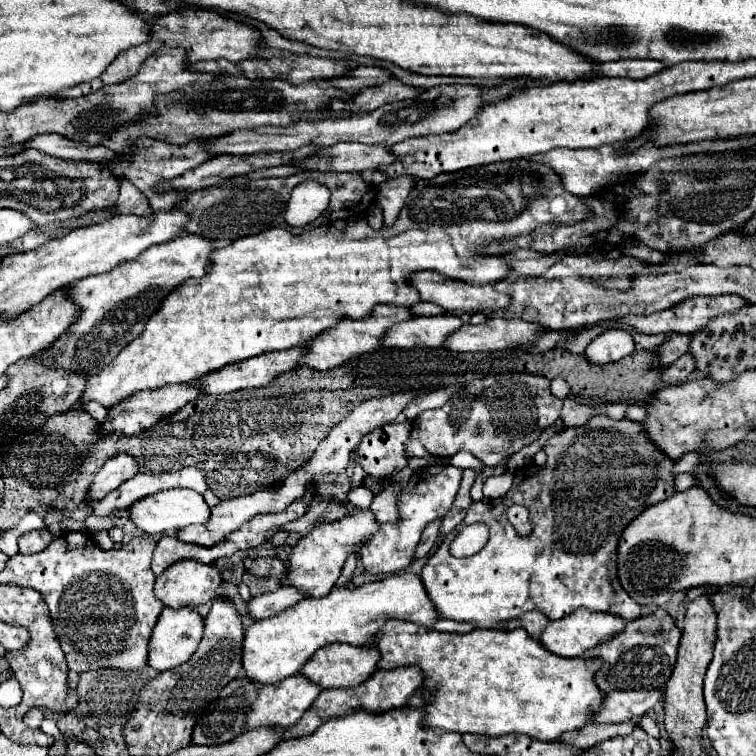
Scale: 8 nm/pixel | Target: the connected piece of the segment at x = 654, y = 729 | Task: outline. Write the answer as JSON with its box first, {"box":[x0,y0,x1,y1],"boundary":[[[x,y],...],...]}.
{"box":[640,714,660,739],"boundary":[[[645,714],[641,717],[640,726],[650,736],[652,736],[656,739],[660,738],[660,729],[659,729],[657,723],[647,714]]]}

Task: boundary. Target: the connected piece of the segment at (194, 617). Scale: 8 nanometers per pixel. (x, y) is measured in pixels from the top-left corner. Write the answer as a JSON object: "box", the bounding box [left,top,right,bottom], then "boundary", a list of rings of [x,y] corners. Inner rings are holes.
{"box":[148,607,204,671],"boundary":[[[164,607],[158,617],[158,623],[154,625],[150,643],[148,643],[148,665],[154,667],[156,671],[168,671],[172,667],[186,663],[202,639],[202,629],[204,629],[204,619],[196,609],[192,609],[192,607],[182,607],[182,609]]]}

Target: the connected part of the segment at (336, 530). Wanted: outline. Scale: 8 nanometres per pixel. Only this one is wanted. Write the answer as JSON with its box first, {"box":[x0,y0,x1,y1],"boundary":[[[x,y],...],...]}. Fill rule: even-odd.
{"box":[282,503,380,597],"boundary":[[[344,503],[346,509],[350,511],[348,517],[338,519],[334,523],[324,523],[314,527],[306,537],[300,537],[300,541],[292,547],[288,555],[288,565],[286,565],[286,575],[282,579],[282,585],[296,587],[302,591],[306,597],[324,597],[330,593],[334,587],[336,579],[342,573],[344,561],[352,551],[360,551],[360,547],[380,529],[376,523],[374,515],[370,509],[360,509],[354,507],[352,503]]]}

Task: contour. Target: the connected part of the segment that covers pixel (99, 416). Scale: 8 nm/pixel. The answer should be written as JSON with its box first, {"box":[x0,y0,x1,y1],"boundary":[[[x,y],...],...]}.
{"box":[82,403,108,423],"boundary":[[[84,403],[82,409],[84,409],[86,413],[90,413],[98,423],[102,423],[102,421],[106,419],[106,413],[108,413],[106,407],[102,407],[100,403]]]}

